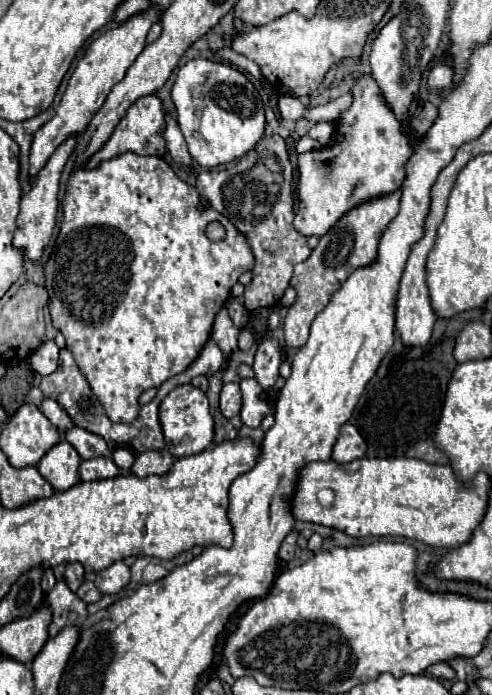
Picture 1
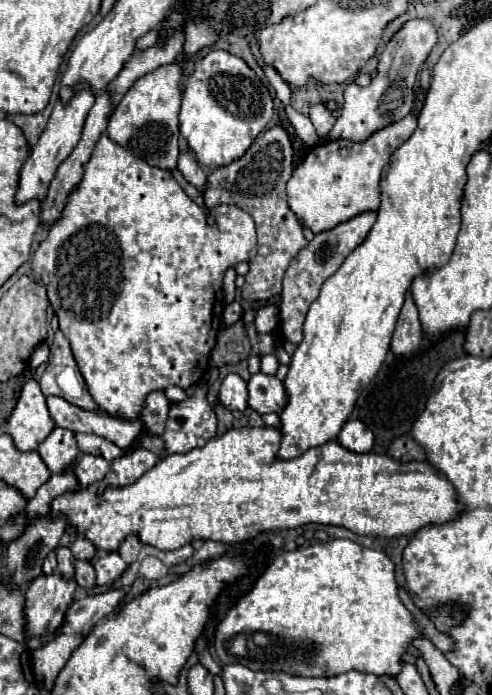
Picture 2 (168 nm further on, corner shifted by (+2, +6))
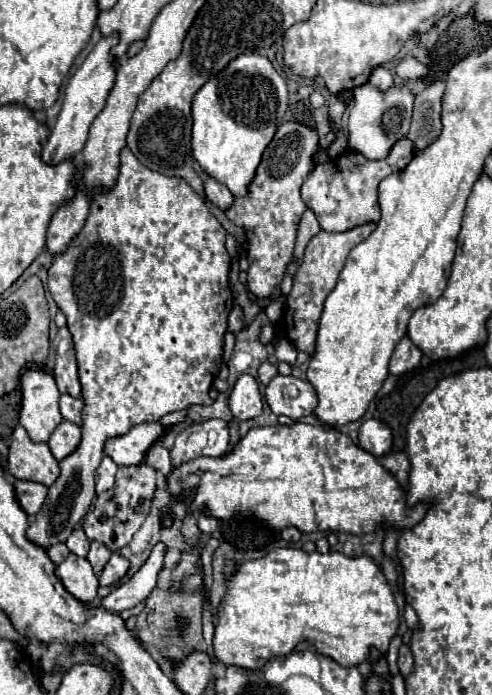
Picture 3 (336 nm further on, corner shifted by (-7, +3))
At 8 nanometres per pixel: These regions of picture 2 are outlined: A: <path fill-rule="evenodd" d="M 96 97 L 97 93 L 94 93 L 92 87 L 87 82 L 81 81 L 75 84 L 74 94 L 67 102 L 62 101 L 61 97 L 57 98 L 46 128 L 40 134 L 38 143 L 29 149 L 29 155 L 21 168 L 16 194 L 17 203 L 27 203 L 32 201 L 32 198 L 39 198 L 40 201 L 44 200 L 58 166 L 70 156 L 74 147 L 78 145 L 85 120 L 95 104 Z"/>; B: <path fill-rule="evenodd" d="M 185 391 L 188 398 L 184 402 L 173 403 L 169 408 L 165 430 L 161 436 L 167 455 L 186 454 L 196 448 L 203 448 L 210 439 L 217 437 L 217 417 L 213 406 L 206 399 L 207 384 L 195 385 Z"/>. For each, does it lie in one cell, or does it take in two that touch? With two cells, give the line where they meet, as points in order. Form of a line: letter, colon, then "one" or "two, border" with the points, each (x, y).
A: one
B: one

